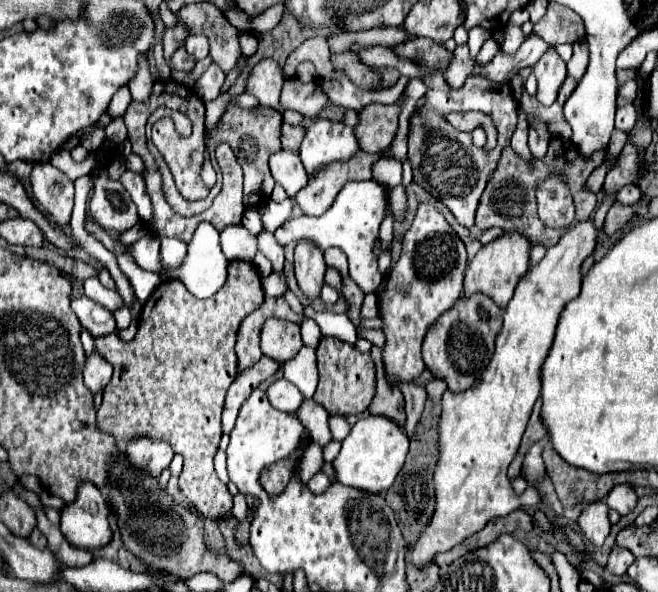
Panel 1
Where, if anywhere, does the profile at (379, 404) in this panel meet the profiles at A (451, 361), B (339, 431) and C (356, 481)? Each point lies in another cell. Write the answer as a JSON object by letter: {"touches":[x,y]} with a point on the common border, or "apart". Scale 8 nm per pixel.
{"A":"apart","B":"apart","C":{"touches":[388,417]}}

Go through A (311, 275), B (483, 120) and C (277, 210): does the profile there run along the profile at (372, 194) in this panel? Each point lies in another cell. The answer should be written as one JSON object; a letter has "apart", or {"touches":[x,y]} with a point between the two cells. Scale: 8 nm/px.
{"A":{"touches":[312,243]},"B":"apart","C":{"touches":[280,225]}}

